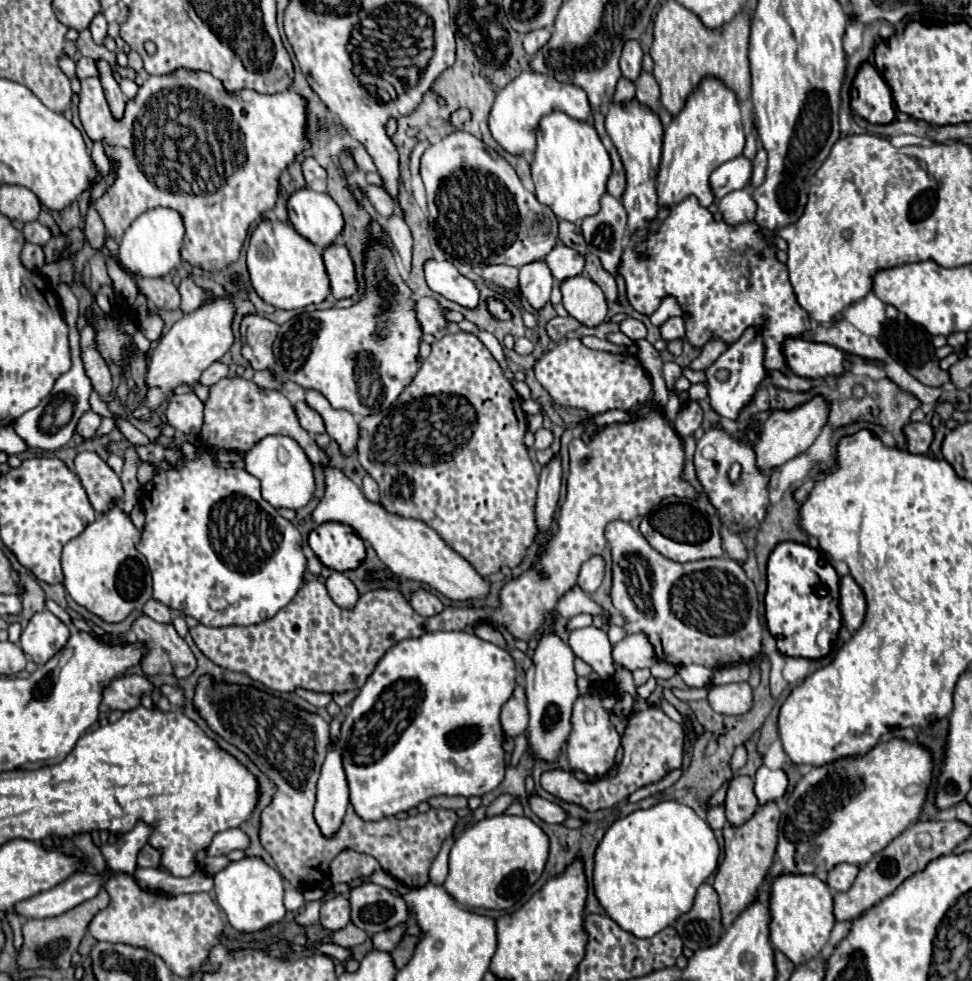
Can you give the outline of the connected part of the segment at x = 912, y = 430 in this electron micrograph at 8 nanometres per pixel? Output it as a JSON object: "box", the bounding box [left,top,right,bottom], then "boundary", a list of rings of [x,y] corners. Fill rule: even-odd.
{"box":[904,422,934,454],"boundary":[[[910,422],[904,428],[906,436],[908,436],[908,450],[910,452],[918,452],[918,454],[926,454],[932,440],[934,440],[934,428],[928,422]]]}

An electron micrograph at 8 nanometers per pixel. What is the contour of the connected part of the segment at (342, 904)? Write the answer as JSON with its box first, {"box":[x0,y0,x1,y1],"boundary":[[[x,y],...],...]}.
{"box":[320,896,350,932],"boundary":[[[336,896],[330,898],[322,904],[320,908],[320,924],[328,930],[328,932],[336,932],[342,930],[346,924],[350,922],[350,904],[346,896]]]}

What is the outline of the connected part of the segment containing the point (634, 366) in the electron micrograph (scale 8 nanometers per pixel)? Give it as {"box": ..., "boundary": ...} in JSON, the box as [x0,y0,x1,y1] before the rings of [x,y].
{"box":[534,338,652,414],"boundary":[[[578,338],[556,344],[536,362],[534,372],[536,380],[552,396],[554,404],[562,408],[582,408],[588,414],[612,408],[630,410],[632,406],[646,402],[652,394],[652,380],[636,356],[590,350]]]}

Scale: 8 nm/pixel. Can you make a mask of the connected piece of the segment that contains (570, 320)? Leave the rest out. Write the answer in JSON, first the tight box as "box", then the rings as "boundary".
{"box":[546,316,581,342],"boundary":[[[556,316],[547,323],[546,330],[553,342],[558,342],[571,331],[580,327],[581,324],[571,316],[560,317]]]}

